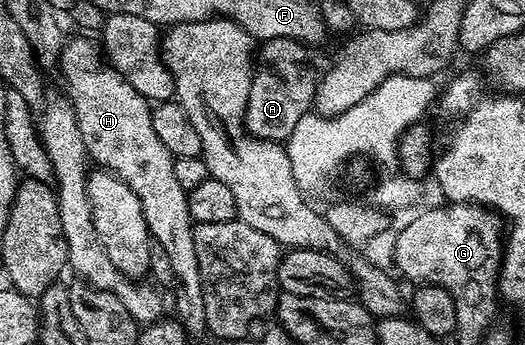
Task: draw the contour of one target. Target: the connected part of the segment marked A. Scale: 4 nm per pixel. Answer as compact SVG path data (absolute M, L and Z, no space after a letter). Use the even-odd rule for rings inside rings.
M266 40L254 60L244 129L259 140L287 141L300 119L309 115L316 99L318 71L308 61L309 49L298 40Z

